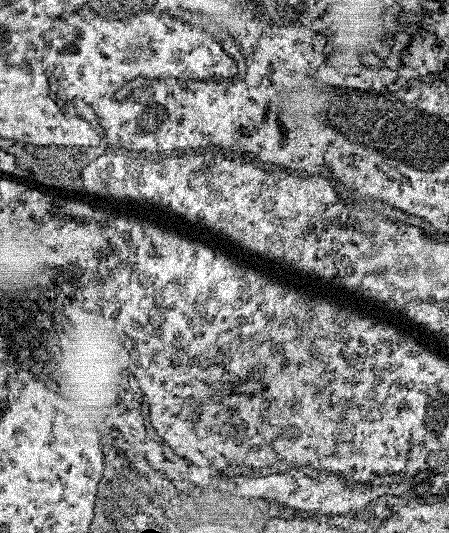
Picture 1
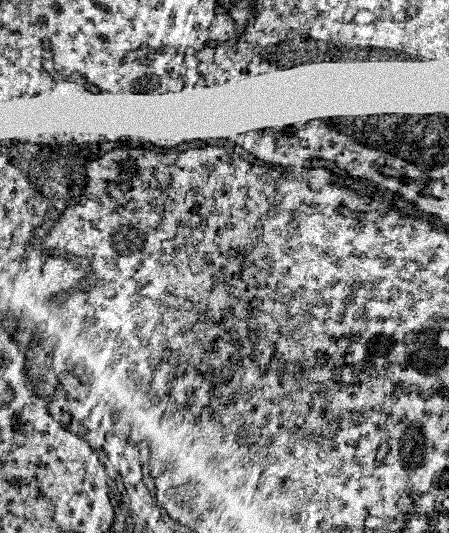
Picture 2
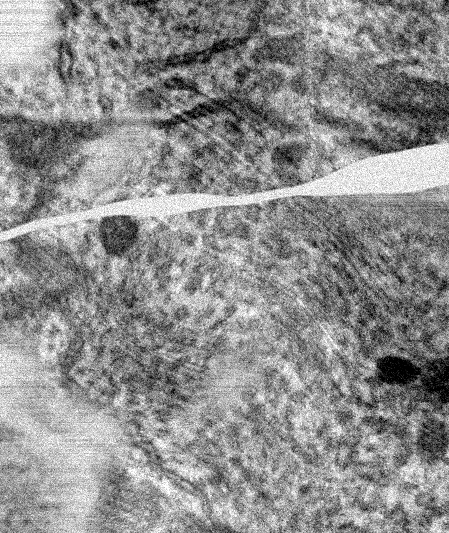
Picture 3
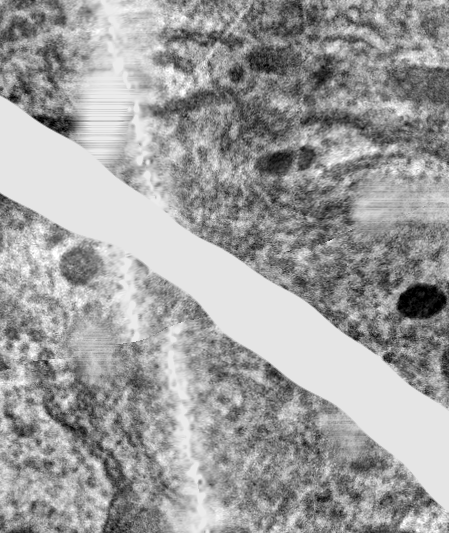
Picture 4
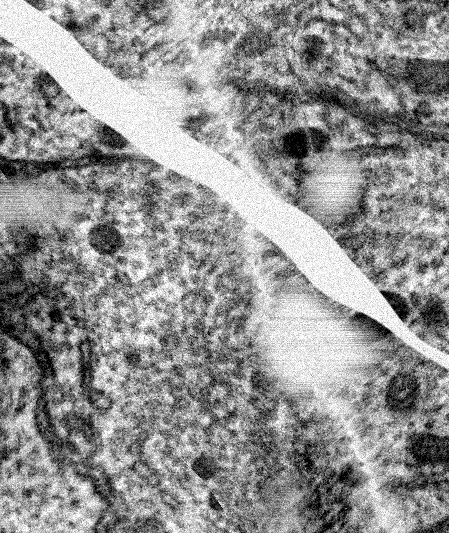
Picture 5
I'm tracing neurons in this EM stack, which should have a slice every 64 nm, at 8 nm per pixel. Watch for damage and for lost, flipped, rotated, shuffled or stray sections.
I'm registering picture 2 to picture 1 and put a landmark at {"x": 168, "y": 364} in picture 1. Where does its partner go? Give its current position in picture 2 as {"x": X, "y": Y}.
{"x": 161, "y": 400}

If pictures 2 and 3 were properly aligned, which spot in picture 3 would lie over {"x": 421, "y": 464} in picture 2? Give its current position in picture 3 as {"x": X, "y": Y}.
{"x": 441, "y": 463}

